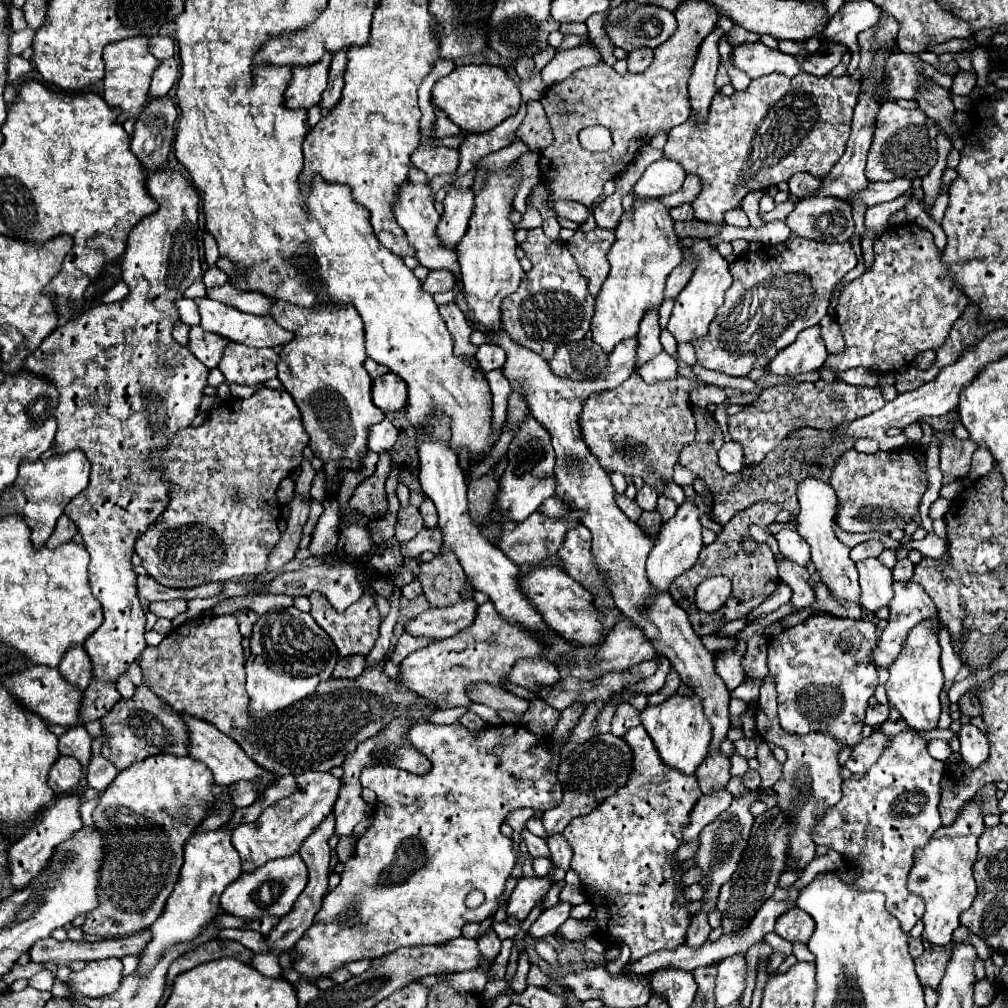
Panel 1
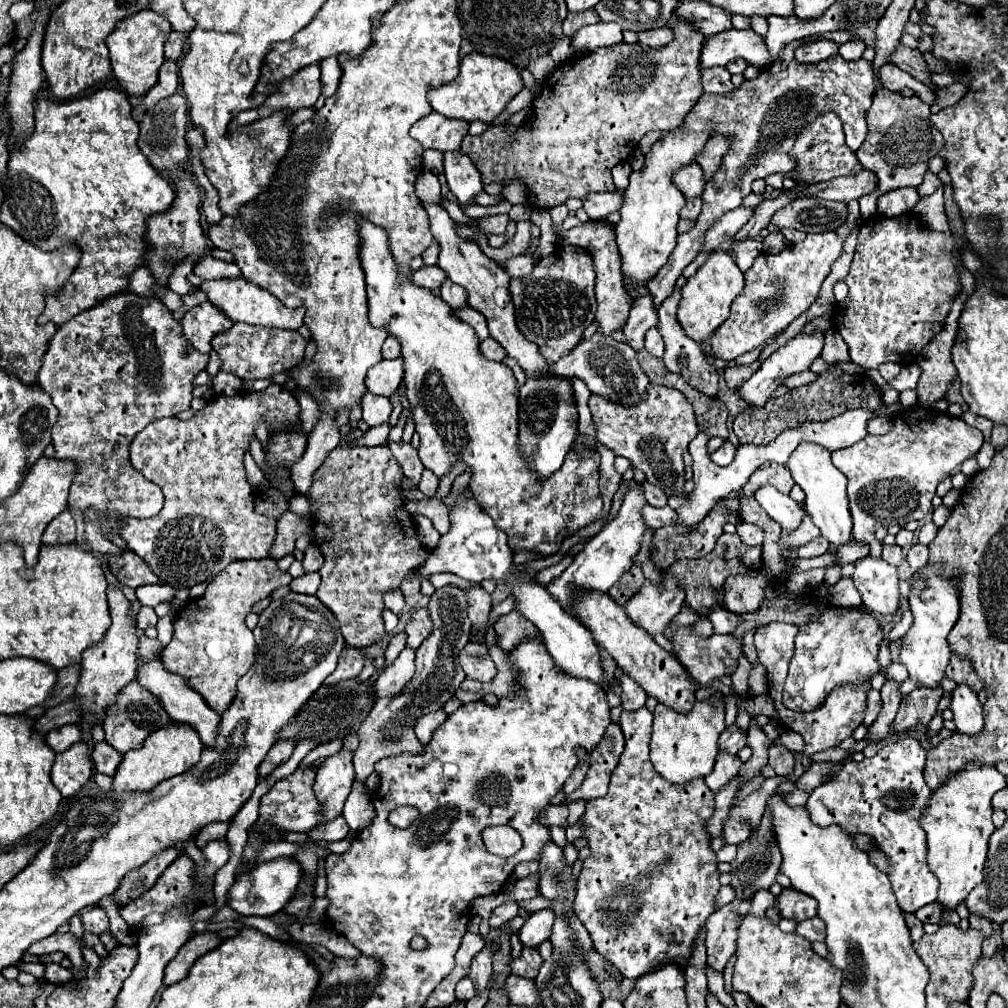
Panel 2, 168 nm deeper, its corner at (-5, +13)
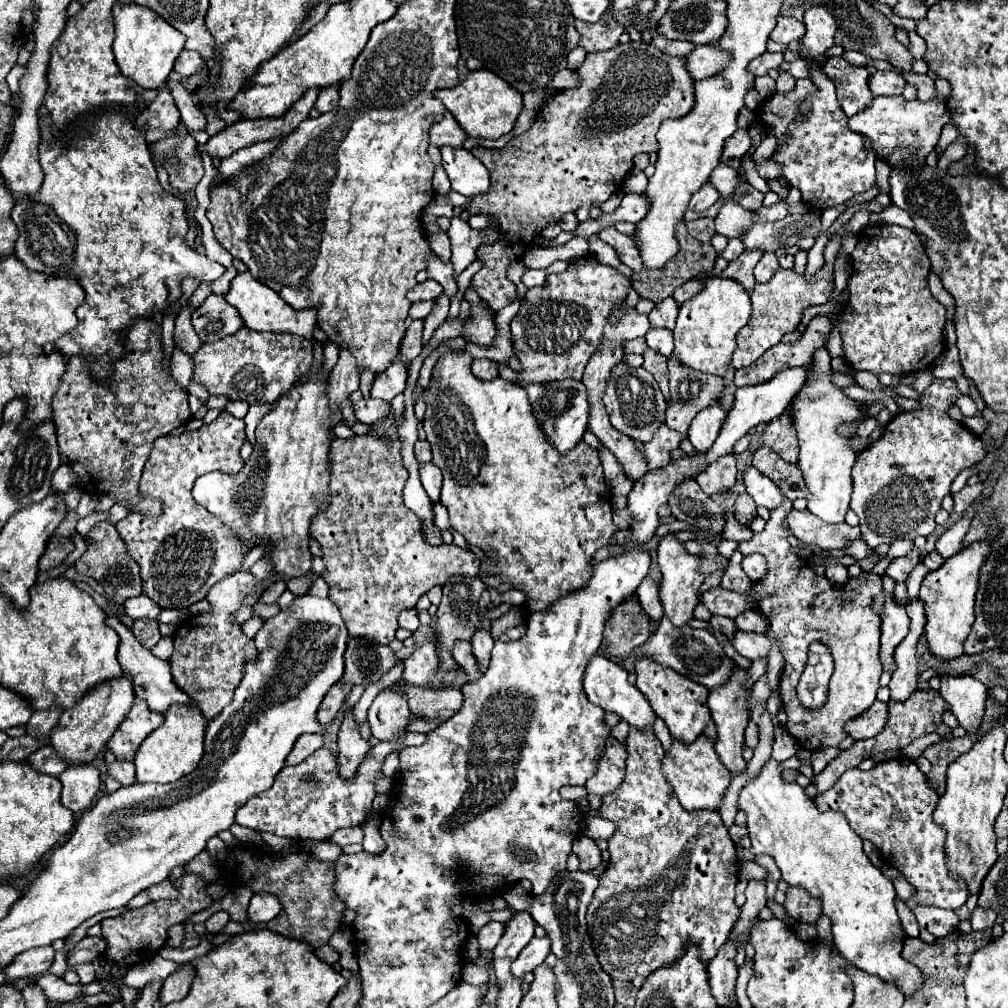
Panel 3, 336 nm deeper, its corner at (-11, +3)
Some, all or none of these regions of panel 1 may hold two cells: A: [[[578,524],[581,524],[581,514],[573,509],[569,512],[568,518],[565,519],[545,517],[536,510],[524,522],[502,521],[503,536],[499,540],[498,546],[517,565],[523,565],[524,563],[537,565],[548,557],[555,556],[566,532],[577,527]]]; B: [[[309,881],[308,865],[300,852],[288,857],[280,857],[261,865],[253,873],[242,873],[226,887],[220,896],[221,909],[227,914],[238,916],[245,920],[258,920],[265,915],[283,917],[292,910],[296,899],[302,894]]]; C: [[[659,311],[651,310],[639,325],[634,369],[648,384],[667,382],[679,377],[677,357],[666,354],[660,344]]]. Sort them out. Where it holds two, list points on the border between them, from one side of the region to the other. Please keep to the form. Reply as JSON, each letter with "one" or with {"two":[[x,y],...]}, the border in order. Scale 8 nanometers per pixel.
{"A":"one","B":"one","C":{"two":[[662,351],[649,361],[636,370]]}}

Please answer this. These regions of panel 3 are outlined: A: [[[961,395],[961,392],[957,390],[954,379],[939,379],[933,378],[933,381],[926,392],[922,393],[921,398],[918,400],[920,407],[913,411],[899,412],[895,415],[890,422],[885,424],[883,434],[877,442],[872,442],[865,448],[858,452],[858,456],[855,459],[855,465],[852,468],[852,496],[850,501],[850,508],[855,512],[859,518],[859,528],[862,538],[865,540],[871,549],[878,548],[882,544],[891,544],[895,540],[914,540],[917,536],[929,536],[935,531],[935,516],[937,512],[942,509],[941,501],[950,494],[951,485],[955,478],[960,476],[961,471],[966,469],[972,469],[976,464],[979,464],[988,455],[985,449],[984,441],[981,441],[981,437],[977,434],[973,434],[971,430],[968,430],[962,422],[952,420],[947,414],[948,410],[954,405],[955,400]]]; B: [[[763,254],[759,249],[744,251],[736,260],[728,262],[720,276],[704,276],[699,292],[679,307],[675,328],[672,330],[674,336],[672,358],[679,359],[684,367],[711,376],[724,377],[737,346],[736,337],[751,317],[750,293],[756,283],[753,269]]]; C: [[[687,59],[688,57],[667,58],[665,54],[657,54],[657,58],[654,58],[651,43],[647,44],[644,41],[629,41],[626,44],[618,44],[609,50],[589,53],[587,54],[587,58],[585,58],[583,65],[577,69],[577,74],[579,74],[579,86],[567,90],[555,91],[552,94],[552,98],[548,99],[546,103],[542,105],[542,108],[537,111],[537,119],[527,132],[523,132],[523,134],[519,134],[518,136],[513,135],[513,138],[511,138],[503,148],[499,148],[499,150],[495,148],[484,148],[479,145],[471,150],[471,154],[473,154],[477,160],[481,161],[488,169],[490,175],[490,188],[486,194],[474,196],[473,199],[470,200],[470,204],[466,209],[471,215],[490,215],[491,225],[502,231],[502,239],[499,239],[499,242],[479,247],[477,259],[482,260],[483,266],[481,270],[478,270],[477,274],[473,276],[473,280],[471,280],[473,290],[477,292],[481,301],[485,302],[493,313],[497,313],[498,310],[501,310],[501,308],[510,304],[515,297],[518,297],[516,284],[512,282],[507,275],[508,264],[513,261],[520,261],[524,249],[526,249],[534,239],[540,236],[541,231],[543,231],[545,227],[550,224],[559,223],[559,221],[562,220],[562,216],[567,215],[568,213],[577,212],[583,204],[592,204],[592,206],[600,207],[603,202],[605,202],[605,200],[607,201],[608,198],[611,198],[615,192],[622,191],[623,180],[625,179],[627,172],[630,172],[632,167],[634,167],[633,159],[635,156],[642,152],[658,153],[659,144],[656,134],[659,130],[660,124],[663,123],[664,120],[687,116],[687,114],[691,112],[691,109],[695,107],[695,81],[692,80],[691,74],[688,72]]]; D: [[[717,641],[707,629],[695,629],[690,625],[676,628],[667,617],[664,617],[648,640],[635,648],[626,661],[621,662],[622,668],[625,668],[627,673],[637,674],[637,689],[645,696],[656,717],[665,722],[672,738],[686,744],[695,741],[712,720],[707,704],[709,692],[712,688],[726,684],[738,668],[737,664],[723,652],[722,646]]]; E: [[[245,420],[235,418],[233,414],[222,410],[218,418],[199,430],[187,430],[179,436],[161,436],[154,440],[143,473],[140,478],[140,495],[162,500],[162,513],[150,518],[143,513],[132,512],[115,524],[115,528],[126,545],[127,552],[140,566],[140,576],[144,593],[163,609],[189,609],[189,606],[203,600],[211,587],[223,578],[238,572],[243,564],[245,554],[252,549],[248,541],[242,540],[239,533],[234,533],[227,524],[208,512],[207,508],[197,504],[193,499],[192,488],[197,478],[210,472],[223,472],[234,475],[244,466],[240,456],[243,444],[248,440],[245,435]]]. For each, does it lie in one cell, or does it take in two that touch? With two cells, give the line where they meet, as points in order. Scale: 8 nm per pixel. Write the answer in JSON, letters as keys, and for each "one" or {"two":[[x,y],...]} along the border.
{"A":"one","B":{"two":[[720,276],[723,275],[736,279],[749,293]]},"C":"one","D":{"two":[[634,671],[633,659],[637,655],[646,655],[710,690]]},"E":"one"}

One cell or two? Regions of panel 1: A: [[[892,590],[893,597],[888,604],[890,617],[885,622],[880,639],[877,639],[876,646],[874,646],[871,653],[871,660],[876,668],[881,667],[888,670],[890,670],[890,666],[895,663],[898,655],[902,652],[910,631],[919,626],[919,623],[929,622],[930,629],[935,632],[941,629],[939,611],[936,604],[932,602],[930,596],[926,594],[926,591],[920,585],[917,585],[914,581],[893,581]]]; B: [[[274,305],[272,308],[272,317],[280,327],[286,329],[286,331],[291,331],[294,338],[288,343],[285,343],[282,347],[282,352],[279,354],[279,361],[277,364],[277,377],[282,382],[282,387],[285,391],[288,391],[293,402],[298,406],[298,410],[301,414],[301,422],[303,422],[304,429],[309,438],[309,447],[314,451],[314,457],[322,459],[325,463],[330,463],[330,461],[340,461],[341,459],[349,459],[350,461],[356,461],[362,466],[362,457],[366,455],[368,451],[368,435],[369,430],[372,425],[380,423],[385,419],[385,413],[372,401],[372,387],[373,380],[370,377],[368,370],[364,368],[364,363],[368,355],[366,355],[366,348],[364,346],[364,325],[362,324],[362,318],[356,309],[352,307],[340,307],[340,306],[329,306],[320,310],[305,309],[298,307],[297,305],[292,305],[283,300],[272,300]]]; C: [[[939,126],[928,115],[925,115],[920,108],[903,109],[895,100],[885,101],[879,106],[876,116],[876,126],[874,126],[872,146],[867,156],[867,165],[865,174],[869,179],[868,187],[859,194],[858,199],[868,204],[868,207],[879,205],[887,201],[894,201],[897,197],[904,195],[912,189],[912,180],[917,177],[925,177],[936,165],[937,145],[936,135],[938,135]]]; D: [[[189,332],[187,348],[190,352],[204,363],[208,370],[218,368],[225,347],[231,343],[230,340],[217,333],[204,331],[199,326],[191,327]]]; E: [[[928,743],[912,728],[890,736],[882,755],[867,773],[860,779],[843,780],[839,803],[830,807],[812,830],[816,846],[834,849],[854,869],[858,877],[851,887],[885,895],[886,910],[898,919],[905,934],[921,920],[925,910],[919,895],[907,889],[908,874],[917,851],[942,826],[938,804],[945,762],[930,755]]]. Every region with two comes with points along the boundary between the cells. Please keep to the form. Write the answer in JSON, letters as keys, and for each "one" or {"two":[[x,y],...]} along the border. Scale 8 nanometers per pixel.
{"A":"one","B":"one","C":{"two":[[911,180],[905,177],[896,177],[887,181],[869,182]]},"D":"one","E":"one"}

